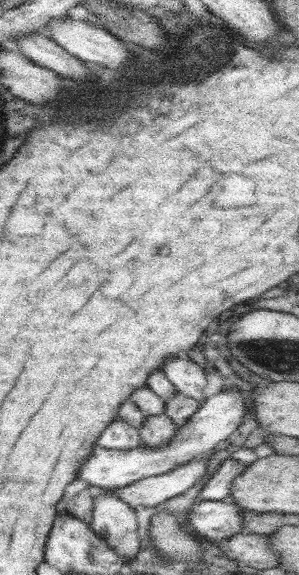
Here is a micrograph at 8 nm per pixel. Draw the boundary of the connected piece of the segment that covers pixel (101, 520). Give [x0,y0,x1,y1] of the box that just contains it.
[87,490,141,559]

